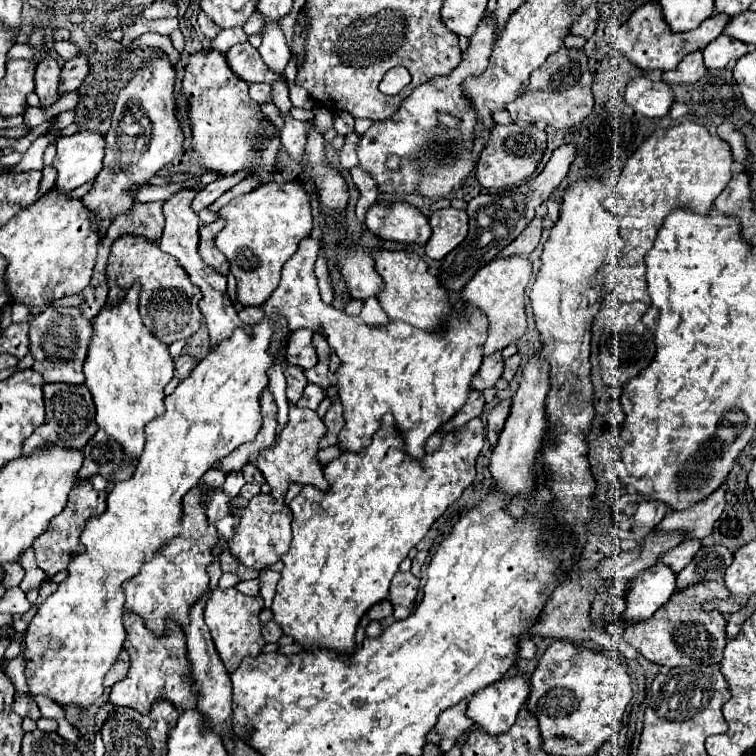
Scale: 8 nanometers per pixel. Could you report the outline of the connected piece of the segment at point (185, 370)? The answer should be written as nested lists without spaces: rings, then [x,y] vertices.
[[[180,355],[180,357],[176,357],[174,365],[176,365],[174,375],[176,375],[178,379],[186,379],[188,373],[190,373],[190,369],[196,365],[196,359],[190,357],[190,355]]]

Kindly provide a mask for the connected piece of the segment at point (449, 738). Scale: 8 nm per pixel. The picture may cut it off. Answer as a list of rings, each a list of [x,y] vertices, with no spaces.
[[[466,701],[458,703],[456,707],[450,707],[448,711],[444,711],[444,713],[438,717],[438,723],[436,723],[434,731],[442,737],[442,741],[440,741],[442,753],[450,751],[450,749],[454,747],[458,735],[462,735],[462,733],[472,725],[472,721],[466,719],[464,711],[466,711]]]

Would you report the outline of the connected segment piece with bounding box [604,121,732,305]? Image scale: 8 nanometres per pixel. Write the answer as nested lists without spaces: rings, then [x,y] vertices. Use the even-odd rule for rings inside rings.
[[[692,121],[666,131],[658,129],[638,147],[638,151],[626,161],[618,183],[614,185],[614,193],[604,201],[604,207],[616,215],[624,241],[618,265],[604,271],[604,283],[610,293],[620,301],[644,301],[650,305],[644,279],[644,255],[652,249],[658,229],[676,207],[688,207],[698,215],[708,215],[714,199],[732,177],[730,165],[732,153],[728,143]]]

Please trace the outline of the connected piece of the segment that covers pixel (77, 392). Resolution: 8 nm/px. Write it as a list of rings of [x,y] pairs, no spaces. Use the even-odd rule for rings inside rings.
[[[46,383],[44,403],[46,403],[46,421],[24,441],[22,455],[32,455],[36,449],[40,449],[46,443],[52,443],[56,447],[66,447],[66,449],[82,449],[88,443],[88,439],[98,431],[98,425],[94,421],[94,403],[86,385],[82,389],[82,385]]]

